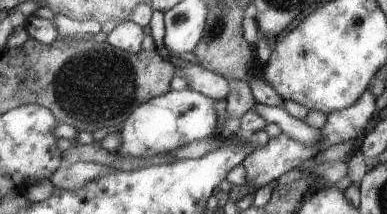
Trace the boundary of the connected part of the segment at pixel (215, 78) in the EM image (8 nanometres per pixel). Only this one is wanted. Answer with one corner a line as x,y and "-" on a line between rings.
200,64
183,68
187,86
213,100
224,100
229,95
229,80
223,76
203,69

